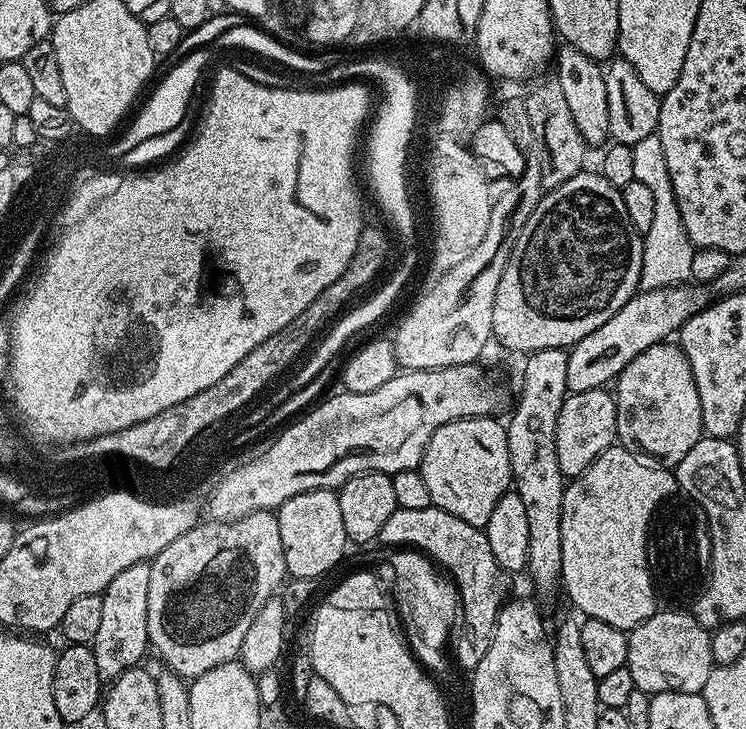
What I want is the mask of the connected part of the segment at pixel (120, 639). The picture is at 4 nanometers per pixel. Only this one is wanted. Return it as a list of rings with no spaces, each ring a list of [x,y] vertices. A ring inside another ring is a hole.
[[[150,563],[126,566],[102,593],[102,619],[98,634],[91,642],[94,662],[98,662],[101,681],[111,682],[123,672],[137,667],[144,655],[149,655],[148,627],[146,626],[146,598],[150,598]]]

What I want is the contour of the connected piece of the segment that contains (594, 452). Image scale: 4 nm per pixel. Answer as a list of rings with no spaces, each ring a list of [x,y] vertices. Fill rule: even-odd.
[[[607,387],[582,390],[566,396],[557,420],[558,466],[564,477],[581,476],[597,456],[616,443],[616,397]]]

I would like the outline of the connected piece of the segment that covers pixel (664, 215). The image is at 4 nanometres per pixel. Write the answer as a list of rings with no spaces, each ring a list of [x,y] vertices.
[[[653,134],[642,138],[642,142],[631,145],[631,150],[636,180],[646,182],[646,186],[654,190],[654,223],[650,225],[648,232],[643,233],[644,249],[642,250],[640,288],[669,288],[671,284],[683,284],[691,277],[688,275],[692,272],[692,263],[695,262],[697,253],[686,234],[678,210],[678,202],[670,186],[670,170],[666,170],[662,142],[659,136]]]

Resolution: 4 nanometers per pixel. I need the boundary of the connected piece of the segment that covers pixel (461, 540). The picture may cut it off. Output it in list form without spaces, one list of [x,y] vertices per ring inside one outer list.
[[[396,507],[386,526],[382,526],[378,540],[381,545],[393,548],[419,549],[429,560],[439,565],[456,585],[462,623],[454,636],[454,660],[459,667],[461,664],[467,670],[475,670],[486,650],[490,650],[498,614],[510,596],[509,577],[498,558],[494,558],[483,528],[470,526],[470,522],[462,522],[462,518],[454,518],[454,514],[441,508],[406,510]]]

